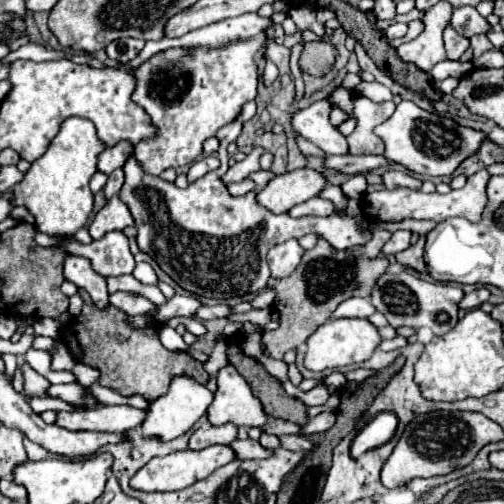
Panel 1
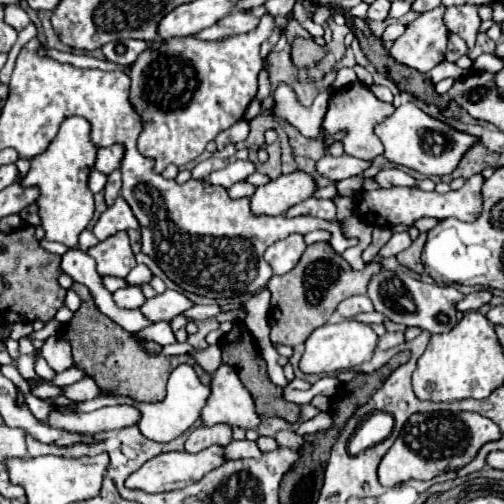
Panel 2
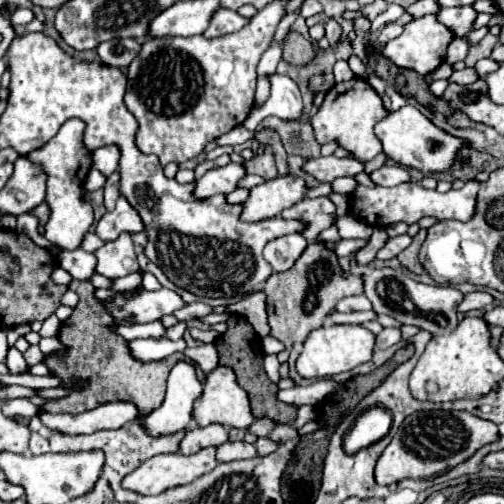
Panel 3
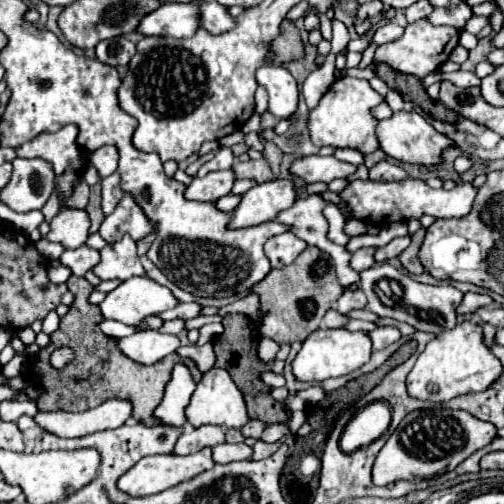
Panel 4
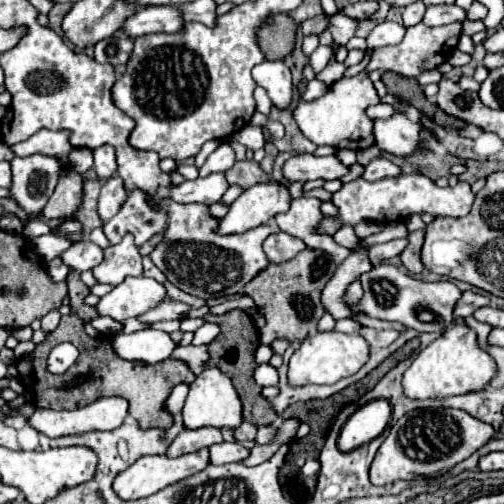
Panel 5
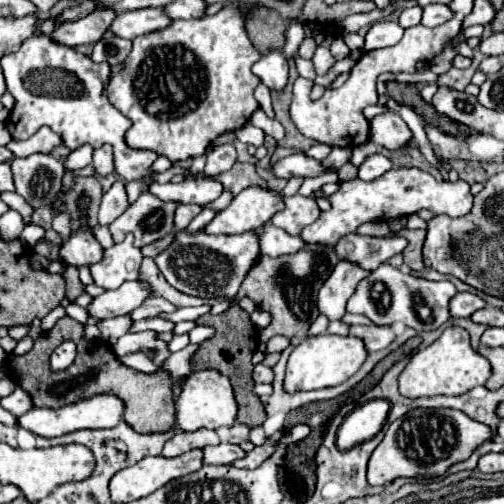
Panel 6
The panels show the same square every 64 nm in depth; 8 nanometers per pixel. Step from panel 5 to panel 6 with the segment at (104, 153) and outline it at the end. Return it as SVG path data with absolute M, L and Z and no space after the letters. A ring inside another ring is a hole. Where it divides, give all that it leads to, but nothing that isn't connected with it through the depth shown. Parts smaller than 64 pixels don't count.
M104 144L104 146L94 150L92 166L94 166L96 174L100 174L100 176L114 172L114 158L112 158L112 146L110 144Z

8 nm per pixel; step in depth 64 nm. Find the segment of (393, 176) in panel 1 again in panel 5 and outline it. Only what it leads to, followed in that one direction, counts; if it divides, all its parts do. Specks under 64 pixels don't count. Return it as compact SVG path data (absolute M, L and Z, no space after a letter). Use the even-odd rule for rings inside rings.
M380 156L366 166L366 172L364 172L362 178L376 182L376 180L382 180L382 178L388 178L388 176L400 176L400 174L402 174L402 170L396 164L392 164L390 160Z

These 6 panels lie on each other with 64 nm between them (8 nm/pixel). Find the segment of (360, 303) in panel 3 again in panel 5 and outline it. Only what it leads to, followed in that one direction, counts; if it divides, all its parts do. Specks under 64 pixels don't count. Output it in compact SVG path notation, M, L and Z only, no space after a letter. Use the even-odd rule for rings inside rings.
M302 196L302 198L292 200L290 210L284 214L276 214L274 220L284 232L300 238L308 248L324 250L332 256L332 260L336 264L342 264L352 252L348 248L336 244L332 240L332 236L316 232L316 224L320 224L320 220L324 218L320 212L320 206L322 206L322 202L318 198ZM354 280L352 284L348 284L348 292L344 292L344 304L348 306L348 308L352 308L352 306L356 306L360 300L362 300L362 284L360 284L360 280Z

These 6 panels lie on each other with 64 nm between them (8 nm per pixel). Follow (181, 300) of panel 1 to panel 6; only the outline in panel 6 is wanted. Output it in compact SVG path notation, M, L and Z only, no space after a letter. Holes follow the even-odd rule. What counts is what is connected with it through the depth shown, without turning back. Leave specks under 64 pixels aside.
M128 280L116 290L106 290L102 296L96 296L88 306L88 314L94 318L116 318L122 314L132 314L144 300L152 296L152 286L144 280Z

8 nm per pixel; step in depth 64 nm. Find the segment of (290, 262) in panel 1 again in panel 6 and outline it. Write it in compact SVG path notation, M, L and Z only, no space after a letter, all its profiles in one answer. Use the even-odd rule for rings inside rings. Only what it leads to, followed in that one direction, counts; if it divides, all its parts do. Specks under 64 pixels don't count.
M266 224L262 228L262 236L260 236L260 250L266 256L286 256L286 254L296 254L306 246L306 242L300 236L290 236L288 232Z

